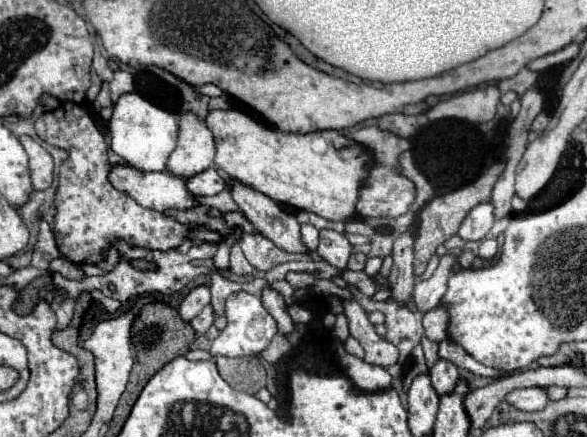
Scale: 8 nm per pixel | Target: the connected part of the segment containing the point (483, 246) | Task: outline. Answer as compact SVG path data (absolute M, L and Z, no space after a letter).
M483 240L479 244L479 258L483 260L491 260L497 256L497 242L495 240Z

